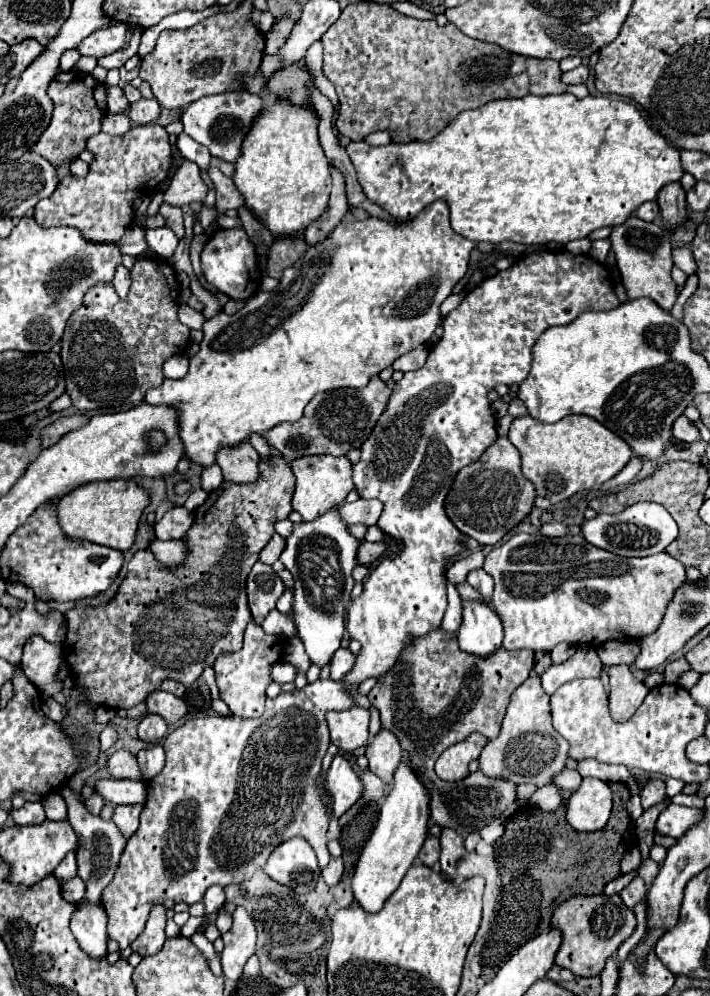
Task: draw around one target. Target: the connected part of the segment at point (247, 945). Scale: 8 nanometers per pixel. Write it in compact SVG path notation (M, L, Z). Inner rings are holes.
M237 906L233 912L233 926L229 932L223 934L225 950L221 954L221 966L223 974L229 980L239 980L245 962L253 956L255 952L255 926L251 916L243 906Z

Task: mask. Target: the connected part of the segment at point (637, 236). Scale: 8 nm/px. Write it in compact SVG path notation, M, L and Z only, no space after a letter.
M633 214L621 226L613 228L609 240L611 240L613 252L617 258L617 266L623 276L623 286L627 290L627 296L631 300L651 298L665 312L671 312L671 308L677 302L679 290L671 278L671 268L673 268L671 238L669 238L669 232L663 228L663 224L661 222L645 222Z

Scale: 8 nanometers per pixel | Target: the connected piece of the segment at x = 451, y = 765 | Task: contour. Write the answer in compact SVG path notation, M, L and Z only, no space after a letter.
M473 732L471 736L467 736L465 740L457 742L455 746L447 748L439 760L435 762L435 772L439 778L443 778L445 782L459 782L463 778L469 776L469 762L479 758L481 748L485 746L487 738L483 734Z

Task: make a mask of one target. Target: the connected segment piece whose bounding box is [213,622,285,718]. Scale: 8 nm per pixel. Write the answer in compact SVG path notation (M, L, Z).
M249 622L243 638L243 648L237 654L225 654L219 656L215 662L215 676L217 676L217 686L221 700L229 706L231 714L235 716L245 716L245 718L257 718L265 710L265 688L271 682L269 670L271 664L275 664L281 658L285 638L279 636L269 636L263 632L261 626Z

